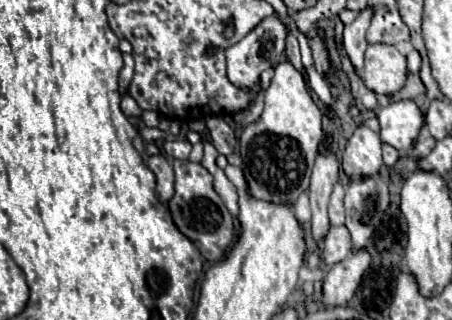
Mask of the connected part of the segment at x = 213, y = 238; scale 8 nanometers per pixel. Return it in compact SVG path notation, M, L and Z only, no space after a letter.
M174 161L174 197L168 203L168 209L172 213L174 225L200 249L202 257L210 263L220 261L232 247L236 235L234 235L234 221L228 213L226 205L218 197L218 193L212 187L212 175L200 165L192 161Z

